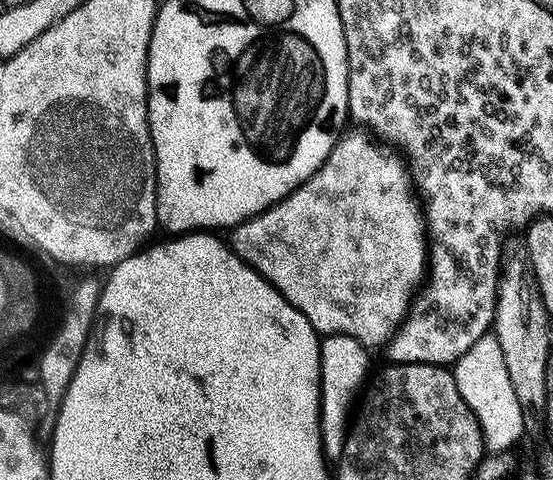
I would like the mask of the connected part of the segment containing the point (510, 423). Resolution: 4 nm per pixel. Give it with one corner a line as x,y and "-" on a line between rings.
495,334
483,336
474,347
459,358
452,367
455,386
463,401
470,407
483,432
485,448
489,452
511,450
520,435
525,432
524,413
506,372
501,345

